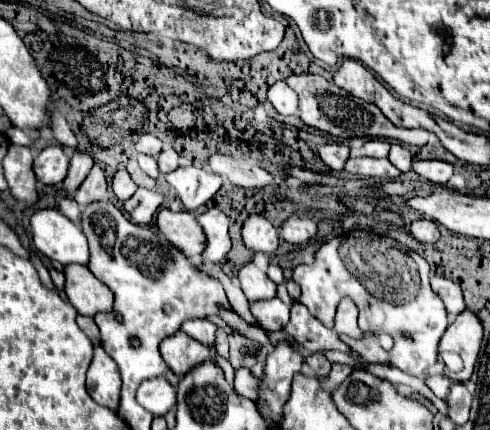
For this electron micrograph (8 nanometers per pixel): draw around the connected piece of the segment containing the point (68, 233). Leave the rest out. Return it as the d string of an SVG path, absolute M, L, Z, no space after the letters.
M36 210L34 216L30 218L32 224L32 242L36 246L36 250L40 254L44 254L50 260L56 260L64 266L68 264L82 264L86 266L90 260L90 252L88 252L88 240L84 236L84 232L72 222L68 220L62 212L58 210Z

